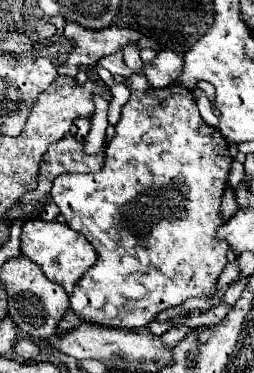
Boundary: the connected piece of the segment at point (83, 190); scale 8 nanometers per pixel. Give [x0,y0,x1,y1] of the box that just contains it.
[52,84,232,330]

